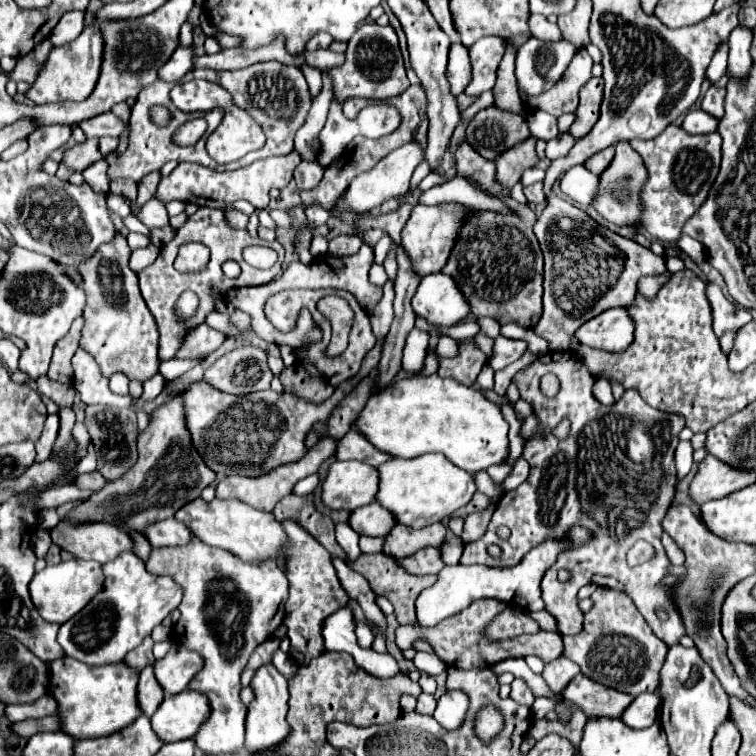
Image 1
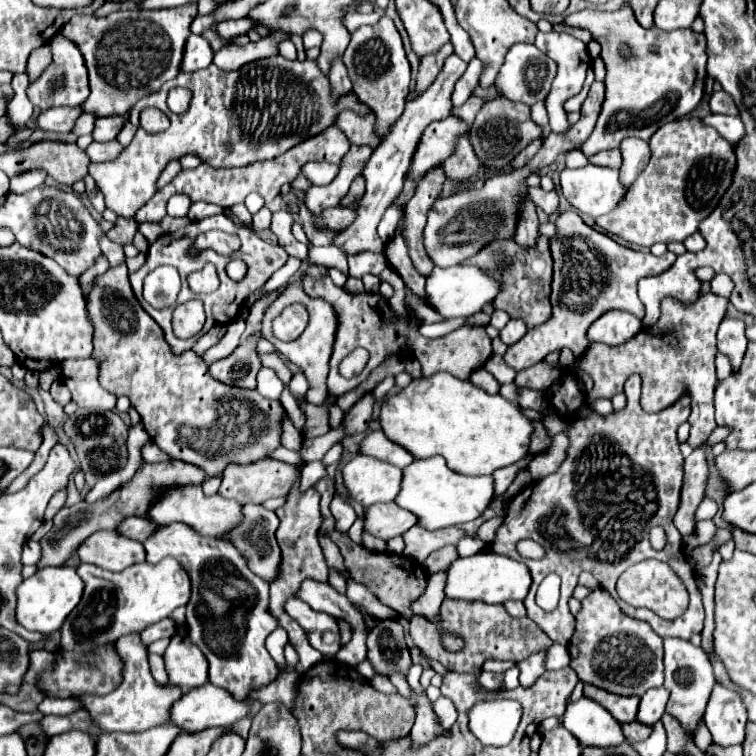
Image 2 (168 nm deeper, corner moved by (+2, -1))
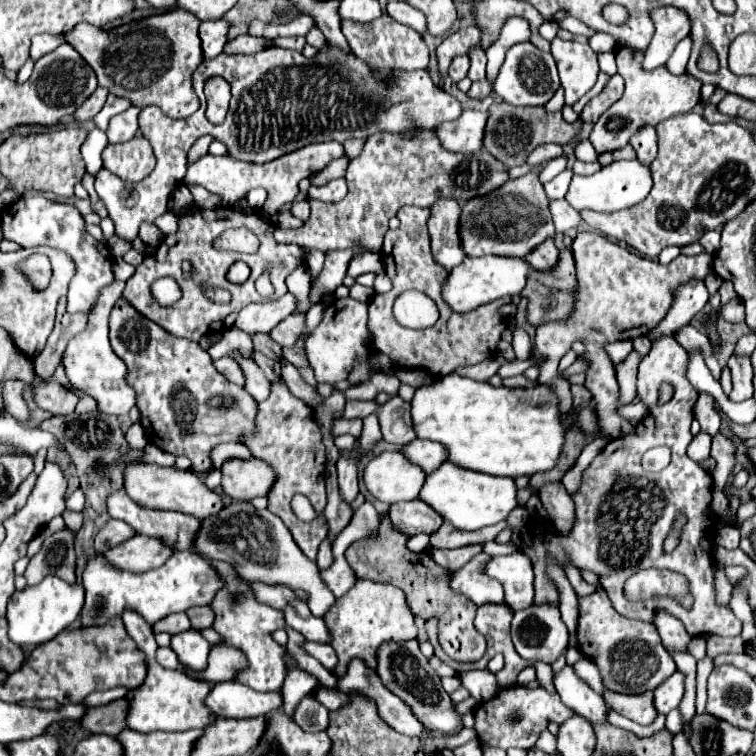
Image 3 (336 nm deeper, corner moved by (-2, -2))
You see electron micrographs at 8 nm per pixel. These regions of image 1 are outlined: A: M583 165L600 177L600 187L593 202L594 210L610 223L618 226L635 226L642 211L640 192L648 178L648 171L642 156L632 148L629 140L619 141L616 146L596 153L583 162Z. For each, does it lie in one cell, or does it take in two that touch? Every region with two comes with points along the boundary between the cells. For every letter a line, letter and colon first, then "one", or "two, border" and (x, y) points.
A: two, border (615, 146), (614, 155), (609, 165), (599, 176)

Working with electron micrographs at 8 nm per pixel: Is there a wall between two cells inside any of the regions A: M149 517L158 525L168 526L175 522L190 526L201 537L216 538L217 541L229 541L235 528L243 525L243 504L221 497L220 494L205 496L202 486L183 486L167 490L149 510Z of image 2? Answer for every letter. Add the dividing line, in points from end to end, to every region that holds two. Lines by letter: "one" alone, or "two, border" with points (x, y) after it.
A: one

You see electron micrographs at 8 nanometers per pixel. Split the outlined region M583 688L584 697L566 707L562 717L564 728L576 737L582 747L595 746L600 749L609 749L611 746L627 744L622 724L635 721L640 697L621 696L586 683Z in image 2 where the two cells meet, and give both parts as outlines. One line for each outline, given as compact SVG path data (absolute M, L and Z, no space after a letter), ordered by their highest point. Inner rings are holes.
M584 684L583 696L600 703L621 724L635 721L639 708L639 696L621 696L596 687L592 684Z
M582 697L567 705L562 721L582 747L609 749L627 744L622 724L591 698Z

